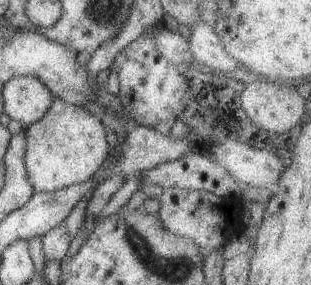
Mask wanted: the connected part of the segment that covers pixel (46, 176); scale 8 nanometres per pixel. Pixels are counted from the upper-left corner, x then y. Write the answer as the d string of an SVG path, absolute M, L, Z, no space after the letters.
M60 97L53 100L48 112L38 121L26 128L27 148L25 165L30 184L36 192L52 192L58 189L83 183L101 168L102 163L110 155L110 146L106 141L105 124L84 105L67 103Z

